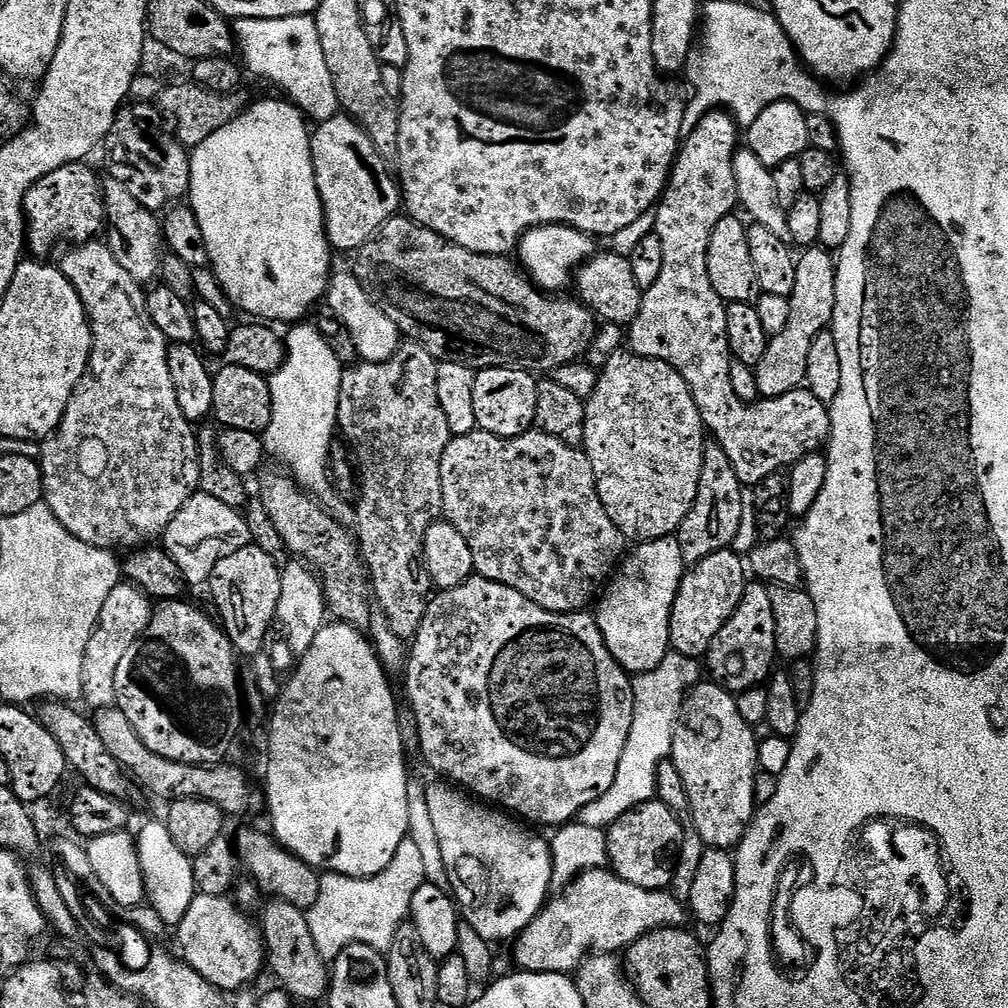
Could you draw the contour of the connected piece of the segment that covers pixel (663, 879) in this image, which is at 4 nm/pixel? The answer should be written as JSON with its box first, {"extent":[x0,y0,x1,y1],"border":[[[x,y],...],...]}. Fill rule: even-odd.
{"extent":[606,799,684,890],"border":[[[658,799],[622,814],[622,818],[618,818],[606,832],[611,871],[634,886],[642,886],[642,890],[667,889],[672,883],[684,830],[681,817]]]}

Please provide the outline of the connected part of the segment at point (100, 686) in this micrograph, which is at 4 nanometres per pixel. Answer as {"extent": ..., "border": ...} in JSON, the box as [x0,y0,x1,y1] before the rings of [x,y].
{"extent":[82,582,153,710],"border":[[[121,582],[110,590],[110,598],[102,602],[102,614],[98,618],[96,628],[92,632],[90,642],[86,646],[84,659],[84,691],[82,700],[92,707],[92,710],[111,708],[116,703],[116,687],[114,678],[118,674],[118,665],[126,650],[134,646],[134,642],[146,630],[152,617],[153,601],[136,584]]]}

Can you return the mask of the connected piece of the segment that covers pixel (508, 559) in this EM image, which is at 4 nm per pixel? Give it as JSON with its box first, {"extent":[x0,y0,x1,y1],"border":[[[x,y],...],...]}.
{"extent":[442,430,626,612],"border":[[[539,430],[523,432],[521,436],[514,438],[502,438],[495,436],[489,432],[475,431],[465,436],[453,436],[452,441],[446,446],[446,450],[442,454],[442,502],[444,503],[443,519],[454,526],[454,530],[458,530],[458,534],[462,534],[462,538],[466,538],[466,546],[470,546],[470,554],[474,554],[474,572],[475,575],[483,576],[486,580],[493,580],[502,586],[510,586],[510,590],[518,590],[518,594],[522,594],[526,598],[530,598],[530,602],[534,602],[538,606],[542,606],[542,610],[550,610],[551,612],[583,612],[589,606],[588,603],[595,601],[601,595],[602,589],[607,585],[610,577],[615,573],[618,565],[623,561],[626,555],[626,541],[624,535],[618,530],[618,526],[614,526],[614,522],[610,522],[610,514],[606,514],[606,506],[602,506],[602,498],[598,498],[598,490],[596,489],[596,479],[594,478],[594,466],[590,466],[590,458],[580,448],[572,448],[566,442],[562,442],[558,438],[554,438],[550,434]]]}

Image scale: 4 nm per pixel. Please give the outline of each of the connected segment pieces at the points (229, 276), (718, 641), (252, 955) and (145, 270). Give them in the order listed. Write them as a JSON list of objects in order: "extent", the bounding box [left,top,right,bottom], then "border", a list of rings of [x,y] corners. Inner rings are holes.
[{"extent":[188,98,334,326],"border":[[[284,98],[279,99],[264,100],[261,104],[254,105],[255,103],[253,103],[251,106],[245,107],[244,111],[233,118],[229,124],[222,126],[214,134],[210,134],[210,138],[206,138],[206,142],[202,142],[197,148],[191,149],[192,165],[190,166],[188,191],[190,193],[190,207],[198,218],[198,226],[202,226],[202,234],[206,237],[206,250],[210,250],[209,265],[214,270],[222,290],[226,290],[233,309],[240,311],[241,308],[248,315],[245,317],[255,318],[260,322],[281,320],[282,323],[288,324],[287,326],[292,326],[303,321],[307,317],[304,315],[319,300],[321,303],[327,297],[328,282],[331,280],[334,271],[334,265],[332,265],[334,249],[328,243],[328,235],[324,225],[324,207],[322,206],[322,198],[318,194],[316,175],[312,165],[312,137],[309,121],[295,104]]]},{"extent":[706,582,777,694],"border":[[[763,582],[745,583],[742,602],[738,602],[738,610],[734,610],[726,626],[718,630],[718,638],[714,638],[708,651],[706,668],[707,671],[708,668],[712,671],[711,679],[733,694],[761,687],[777,667],[774,605],[770,603],[768,589],[769,585]]]},{"extent":[175,894,266,994],"border":[[[197,894],[190,902],[190,910],[186,910],[186,918],[175,929],[183,963],[225,994],[247,989],[251,985],[248,983],[266,968],[264,933],[261,925],[248,916],[251,915],[241,910],[235,899]]]},{"extent":[103,178,161,286],"border":[[[108,178],[103,181],[103,186],[108,249],[114,254],[114,258],[118,258],[118,263],[128,271],[130,278],[134,278],[141,286],[151,285],[160,274],[161,221],[158,219],[157,213],[142,206],[142,202],[138,202],[138,198],[131,196],[130,190],[126,190],[126,186],[122,186],[122,182]]]}]

